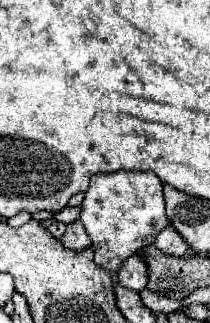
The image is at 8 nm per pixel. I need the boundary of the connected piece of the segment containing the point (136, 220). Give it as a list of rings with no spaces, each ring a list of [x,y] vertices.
[[[118,170],[114,174],[94,174],[82,202],[80,222],[92,238],[94,262],[108,272],[116,272],[128,256],[150,246],[158,232],[168,224],[164,214],[162,182],[154,172]]]

